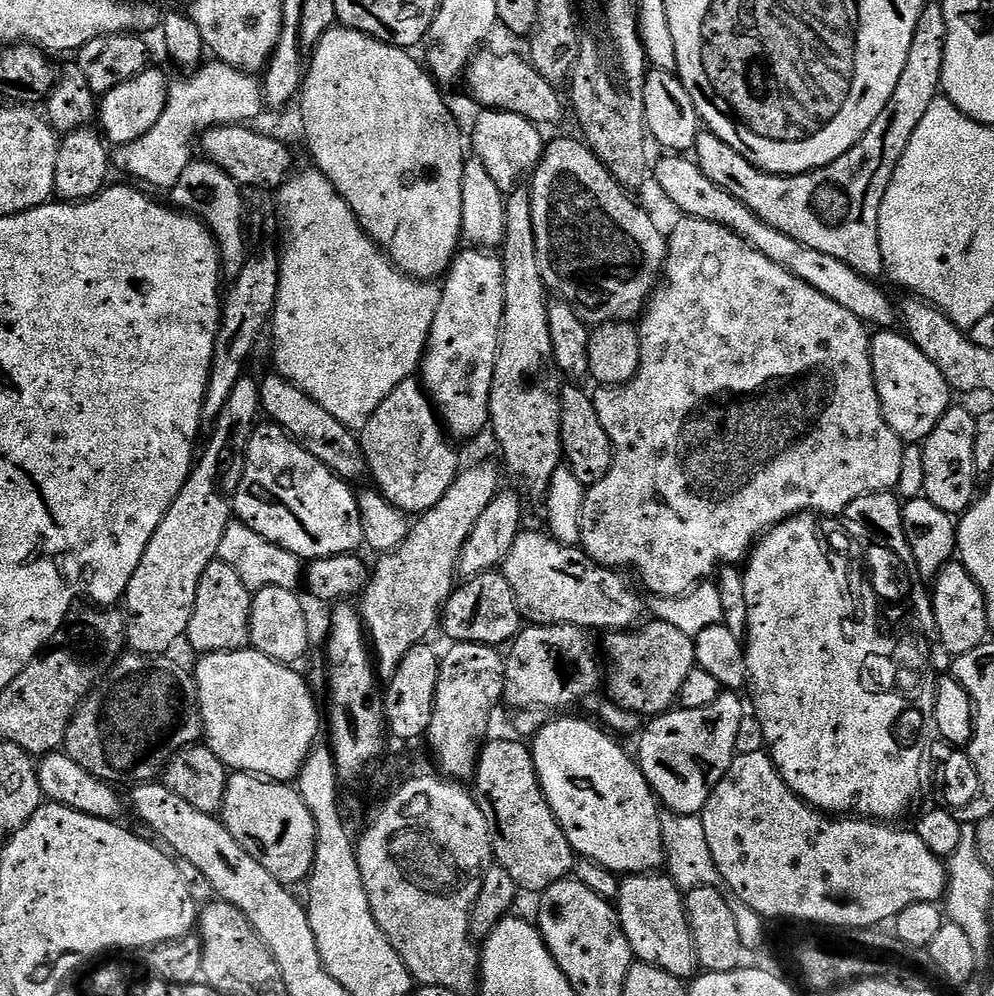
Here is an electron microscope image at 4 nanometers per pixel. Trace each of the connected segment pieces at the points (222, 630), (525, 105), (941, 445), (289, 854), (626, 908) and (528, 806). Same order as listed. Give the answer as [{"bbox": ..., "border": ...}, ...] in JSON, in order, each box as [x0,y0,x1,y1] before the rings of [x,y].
[{"bbox":[186,559,253,654],"border":[[[220,559],[213,560],[198,582],[194,598],[194,610],[186,633],[186,641],[196,654],[210,652],[238,652],[249,643],[248,619],[252,609],[253,593],[243,584],[242,579],[231,566]]]},{"bbox":[466,51,560,126],"border":[[[481,51],[472,57],[466,69],[467,80],[471,98],[485,109],[499,108],[501,112],[522,114],[522,118],[537,126],[552,124],[560,116],[557,85],[540,77],[523,55],[496,56],[492,51]]]},{"bbox":[922,406,978,518],"border":[[[953,406],[942,414],[932,433],[922,442],[922,466],[926,466],[923,499],[934,502],[938,510],[953,518],[967,512],[978,496],[978,477],[974,466],[975,425],[976,416],[973,413]]]},{"bbox":[222,772,316,886],"border":[[[232,772],[224,795],[222,819],[226,830],[234,834],[234,842],[238,842],[250,858],[262,862],[280,884],[293,886],[312,875],[316,823],[291,783],[253,776],[250,772]]]},{"bbox":[614,872,697,978],"border":[[[656,872],[625,875],[614,904],[620,913],[620,925],[630,942],[630,950],[639,963],[681,978],[691,977],[697,971],[696,951],[684,913],[684,896],[669,876]]]},{"bbox":[474,739,574,894],"border":[[[489,739],[481,747],[480,758],[476,762],[474,795],[492,835],[495,863],[514,878],[517,889],[524,891],[525,888],[539,894],[554,886],[554,882],[573,875],[574,853],[546,802],[532,761],[531,747],[519,739],[511,739]]]}]

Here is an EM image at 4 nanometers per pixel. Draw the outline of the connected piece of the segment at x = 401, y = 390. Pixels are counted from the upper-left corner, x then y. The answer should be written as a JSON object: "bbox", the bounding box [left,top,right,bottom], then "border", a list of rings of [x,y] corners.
{"bbox":[358,378,462,514],"border":[[[416,378],[404,380],[384,399],[382,406],[378,406],[378,410],[370,414],[364,427],[359,429],[358,439],[360,451],[364,453],[368,463],[368,472],[376,479],[375,487],[395,508],[409,514],[429,512],[442,498],[442,494],[450,490],[450,486],[462,471],[460,456],[448,445],[450,440],[442,427],[442,421],[436,415],[436,409],[429,400],[423,383]]]}

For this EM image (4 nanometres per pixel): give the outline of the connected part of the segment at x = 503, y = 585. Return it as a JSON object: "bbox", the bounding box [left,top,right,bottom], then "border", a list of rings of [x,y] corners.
{"bbox":[442,570,522,645],"border":[[[493,570],[477,576],[467,577],[464,585],[453,587],[442,609],[442,632],[449,636],[449,641],[458,644],[507,645],[515,640],[522,627],[522,617],[514,590],[506,582],[503,571]]]}

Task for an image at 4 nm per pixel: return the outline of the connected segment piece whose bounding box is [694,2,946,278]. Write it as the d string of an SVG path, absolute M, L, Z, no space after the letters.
M930 2L922 10L922 18L918 18L918 26L914 30L914 42L910 42L910 54L906 54L906 66L902 70L902 78L898 78L898 86L894 86L894 94L890 94L890 102L874 118L874 126L862 134L860 141L842 158L830 162L826 166L816 168L813 172L804 172L801 176L775 176L773 172L764 172L761 168L755 168L738 150L730 150L722 138L718 138L713 132L700 131L696 136L694 159L699 164L702 174L710 178L722 190L726 190L738 198L762 222L774 226L774 230L782 230L782 234L790 234L798 242L802 242L808 248L822 250L822 254L830 254L846 266L850 266L858 274L869 278L880 278L885 275L884 259L882 258L882 246L878 234L878 218L882 198L890 186L890 178L894 178L894 170L906 150L910 146L910 138L914 130L918 130L918 122L922 122L926 110L930 110L930 102L934 102L941 91L940 79L942 78L942 66L944 65L944 39L946 38L946 16L943 3Z

